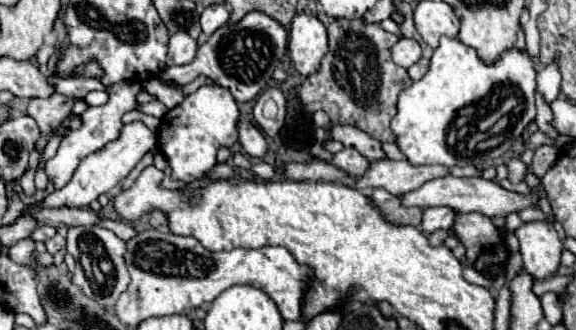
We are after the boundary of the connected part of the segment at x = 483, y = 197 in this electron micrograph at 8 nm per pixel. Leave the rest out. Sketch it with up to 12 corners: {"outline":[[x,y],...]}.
{"outline":[[438,177],[400,195],[404,207],[450,207],[488,217],[536,207],[478,177]]}

